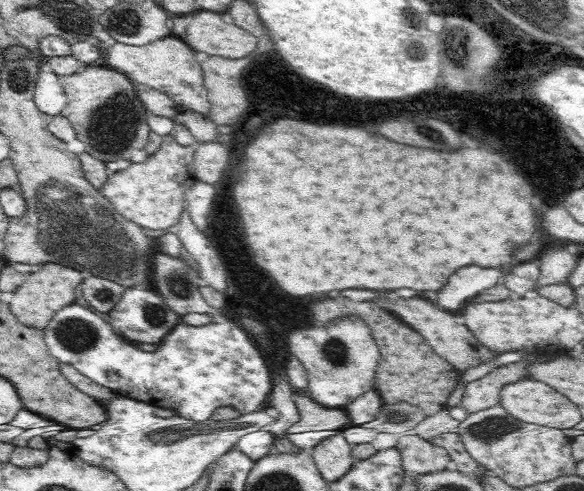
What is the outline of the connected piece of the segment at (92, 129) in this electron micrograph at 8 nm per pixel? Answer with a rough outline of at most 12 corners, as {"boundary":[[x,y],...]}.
{"boundary":[[102,64],[60,76],[85,153],[140,163],[148,110]]}

